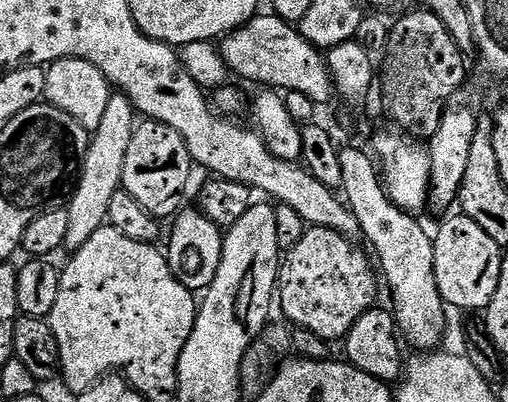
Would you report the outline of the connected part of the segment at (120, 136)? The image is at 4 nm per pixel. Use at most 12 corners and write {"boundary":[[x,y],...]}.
{"boundary":[[113,93],[65,205],[68,254],[107,225],[137,111]]}

